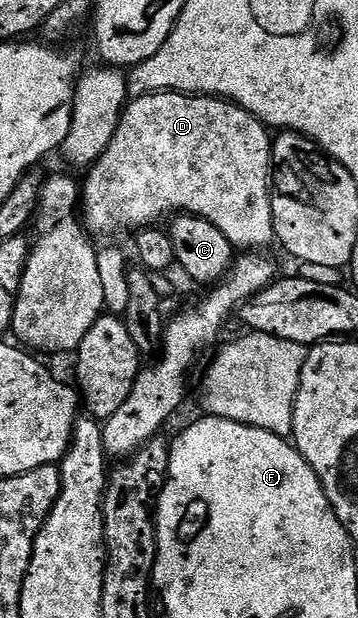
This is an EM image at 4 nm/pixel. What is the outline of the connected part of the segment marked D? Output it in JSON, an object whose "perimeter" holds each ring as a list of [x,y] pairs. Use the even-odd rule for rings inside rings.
{"perimeter":[[[144,93],[126,104],[115,135],[111,135],[111,143],[107,143],[107,151],[103,151],[100,159],[90,165],[84,174],[86,177],[85,181],[83,177],[79,202],[83,210],[83,224],[93,235],[113,233],[116,229],[136,231],[156,226],[170,215],[192,213],[219,227],[219,231],[223,231],[223,235],[227,235],[238,250],[264,250],[264,245],[274,244],[275,241],[272,155],[273,143],[267,126],[231,101],[187,93]]]}

